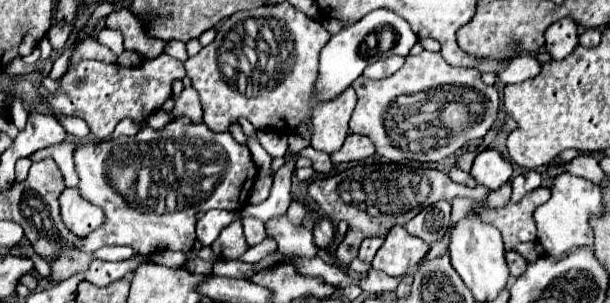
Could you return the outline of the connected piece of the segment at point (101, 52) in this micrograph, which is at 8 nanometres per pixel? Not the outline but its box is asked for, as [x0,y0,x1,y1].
[72,37,116,63]

